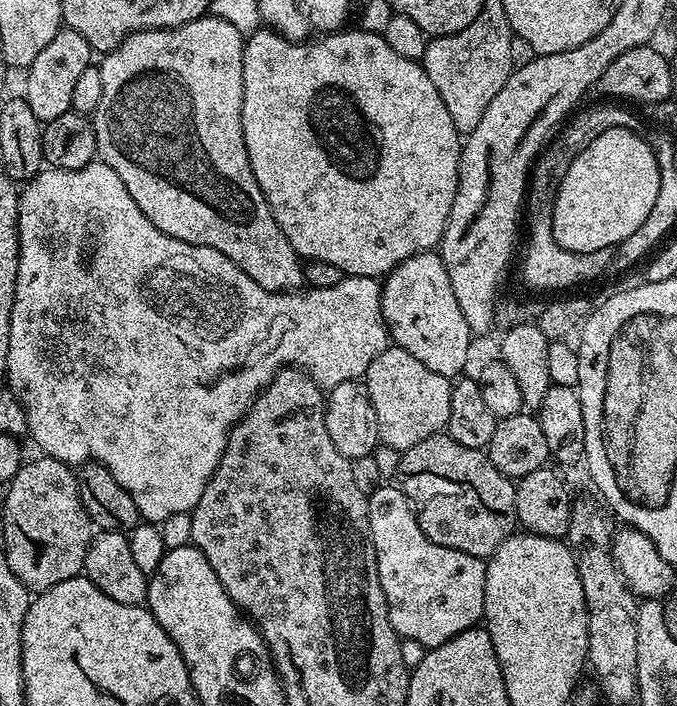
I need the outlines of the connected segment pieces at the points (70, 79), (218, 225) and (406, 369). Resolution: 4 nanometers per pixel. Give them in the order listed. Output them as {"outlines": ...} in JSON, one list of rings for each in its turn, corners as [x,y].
{"outlines":[[[[61,27],[60,31],[50,38],[50,43],[38,53],[38,58],[26,69],[28,81],[24,84],[22,98],[34,110],[34,118],[47,122],[58,118],[58,114],[72,111],[74,86],[78,86],[78,78],[82,78],[82,70],[86,70],[93,63],[92,47],[73,28]]],[[[205,14],[186,22],[177,28],[146,28],[139,32],[132,32],[122,43],[113,48],[112,51],[103,53],[102,62],[99,61],[100,81],[102,82],[102,102],[98,109],[98,118],[92,120],[94,126],[94,134],[96,135],[96,155],[106,165],[110,166],[110,170],[114,170],[114,174],[118,174],[118,178],[122,178],[122,186],[126,186],[126,190],[130,190],[130,198],[134,198],[138,210],[142,210],[142,214],[146,214],[146,218],[150,218],[150,222],[154,222],[154,226],[158,226],[158,230],[162,230],[162,234],[170,234],[170,238],[178,238],[187,244],[197,244],[198,246],[210,246],[214,250],[218,250],[222,254],[226,254],[226,258],[230,258],[230,262],[234,262],[234,266],[238,266],[250,278],[254,278],[254,282],[258,282],[258,286],[262,286],[271,292],[295,292],[305,287],[304,264],[301,257],[297,256],[294,246],[290,246],[290,242],[286,242],[286,234],[282,234],[282,230],[278,226],[278,222],[274,222],[274,214],[270,210],[270,206],[266,202],[266,198],[262,194],[262,190],[258,186],[258,182],[254,178],[254,170],[250,170],[250,158],[246,154],[246,142],[242,134],[242,98],[244,97],[244,83],[242,82],[242,66],[244,65],[244,45],[246,43],[245,33],[239,32],[234,26],[230,26],[230,22],[226,22],[222,18]]],[[[395,346],[382,350],[382,354],[370,362],[362,381],[377,414],[379,443],[405,452],[410,446],[418,446],[422,438],[447,429],[453,381],[422,366],[410,350]]]]}

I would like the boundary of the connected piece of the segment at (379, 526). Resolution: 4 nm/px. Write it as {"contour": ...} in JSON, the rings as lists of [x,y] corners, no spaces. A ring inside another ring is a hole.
{"contour":[[[398,486],[373,490],[368,496],[368,517],[378,582],[388,603],[388,617],[401,640],[422,642],[425,650],[437,648],[481,623],[488,569],[481,557],[430,542],[418,522],[412,501]]]}

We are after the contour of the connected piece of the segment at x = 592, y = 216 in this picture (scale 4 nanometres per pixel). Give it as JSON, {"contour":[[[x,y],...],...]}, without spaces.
{"contour":[[[631,128],[606,130],[570,162],[552,203],[558,246],[575,252],[614,249],[645,222],[660,190],[660,171],[651,143],[638,133]]]}

